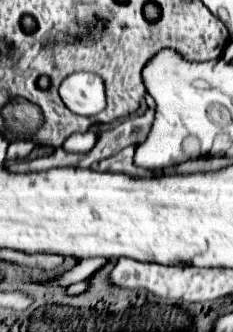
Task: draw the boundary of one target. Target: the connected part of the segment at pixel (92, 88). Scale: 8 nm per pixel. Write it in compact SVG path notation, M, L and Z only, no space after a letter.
M73 73L61 87L59 95L67 108L83 116L95 115L105 109L103 81L95 73Z

